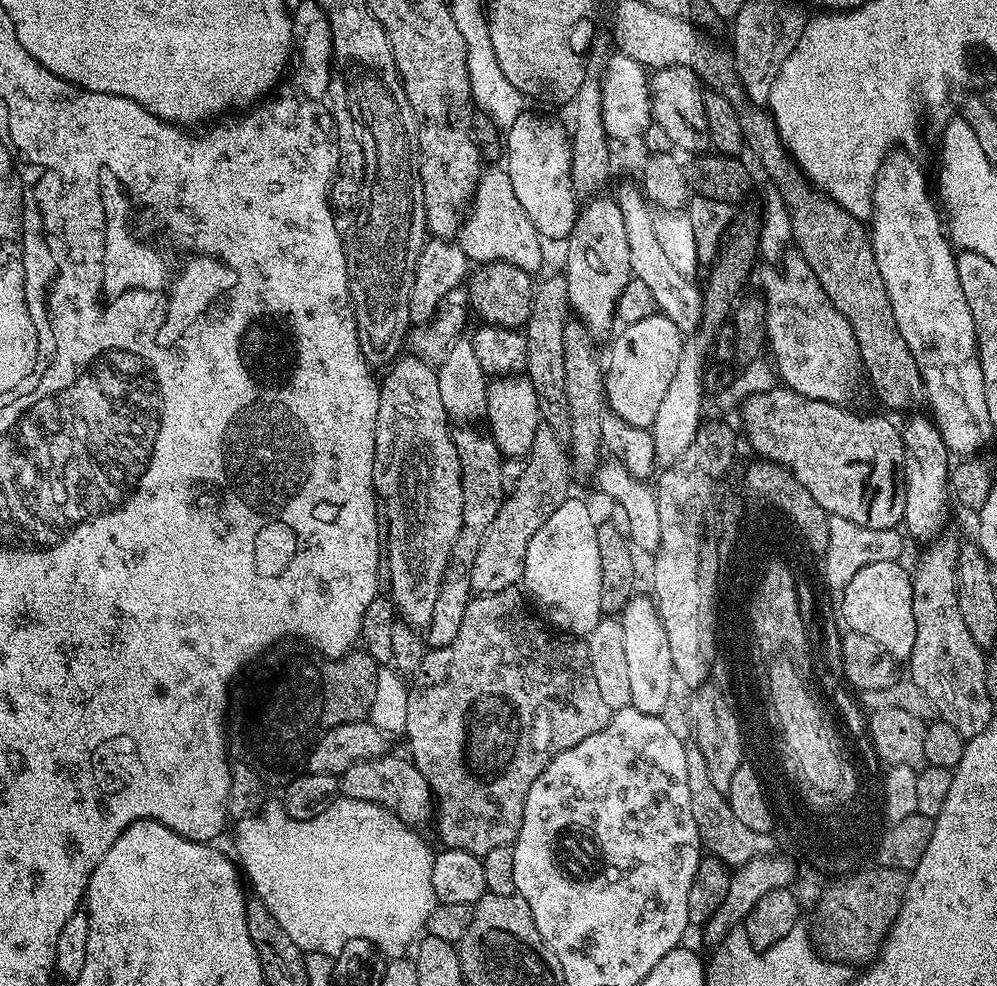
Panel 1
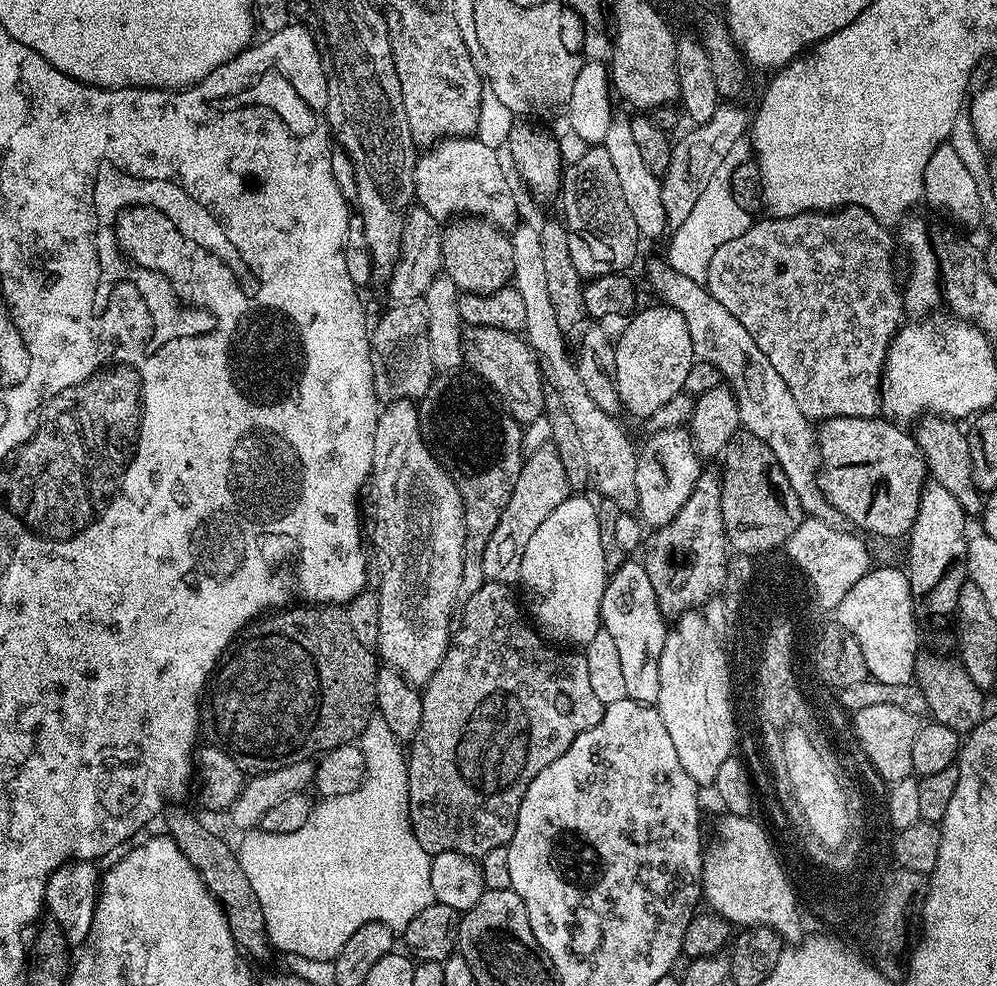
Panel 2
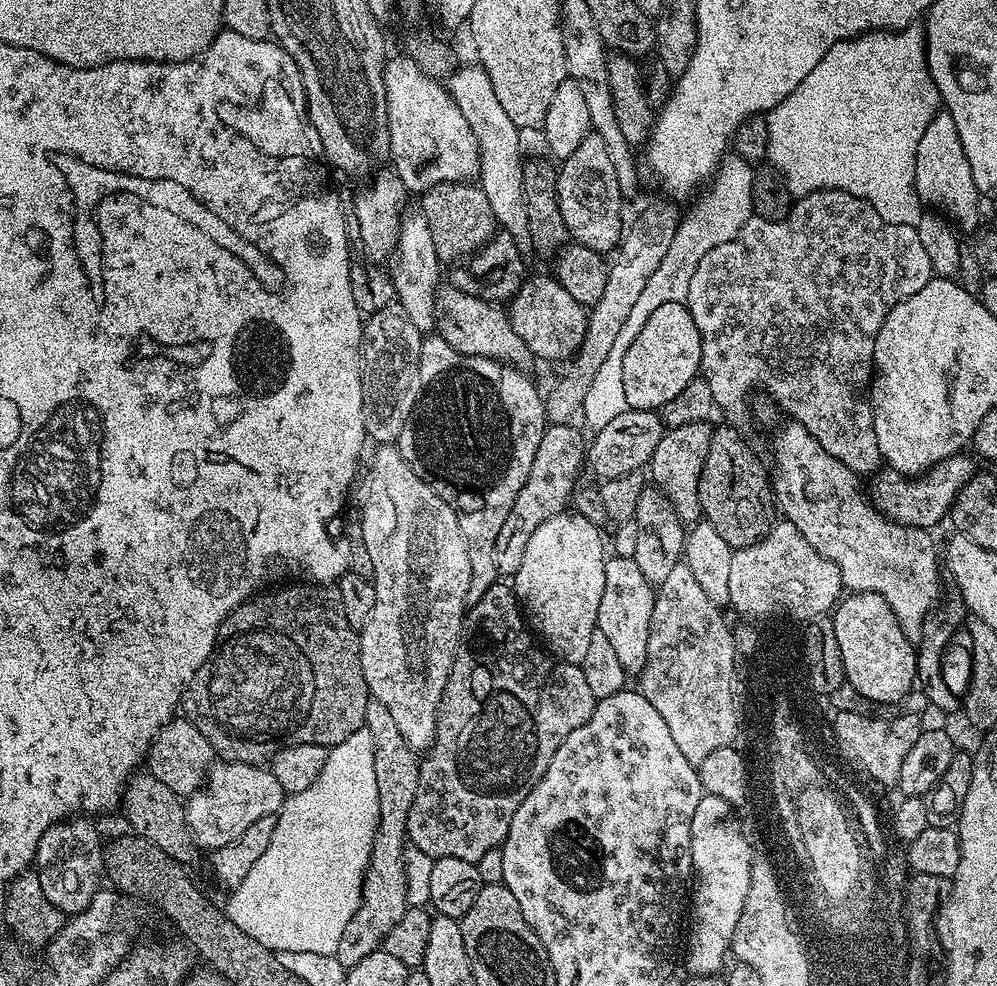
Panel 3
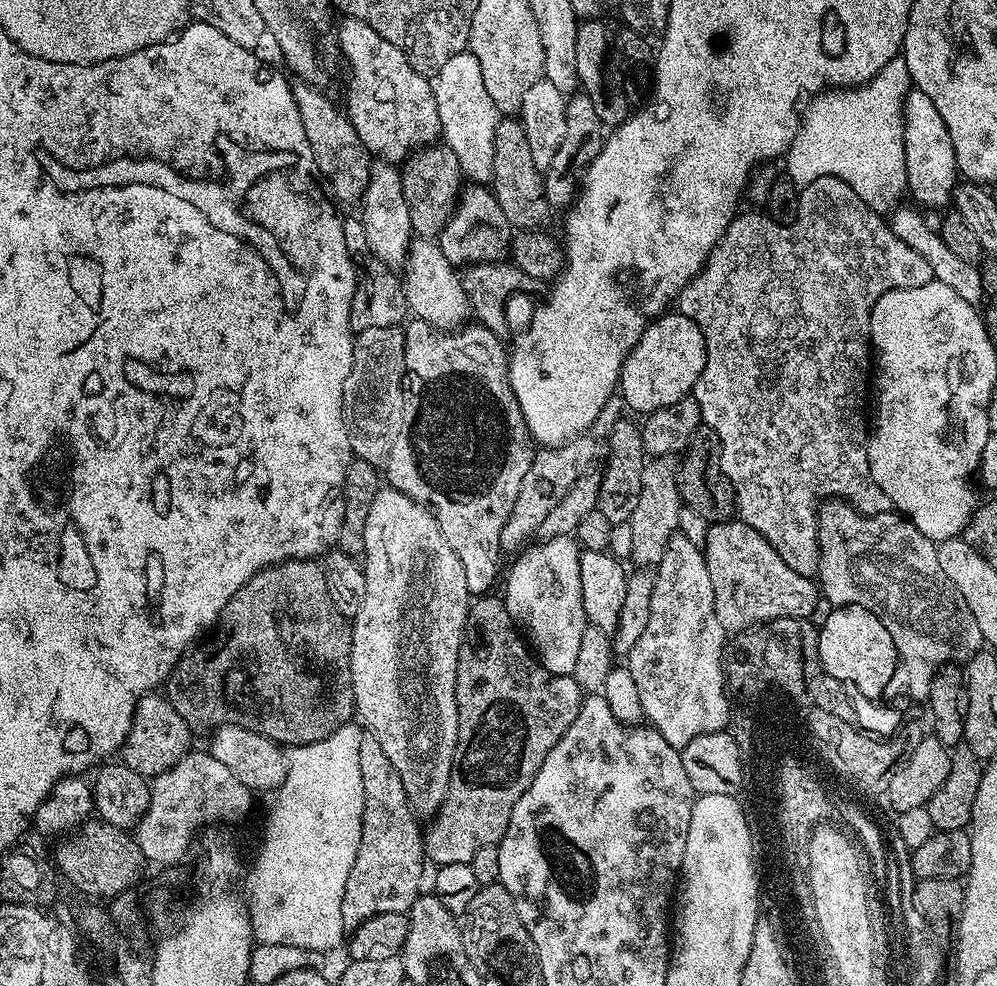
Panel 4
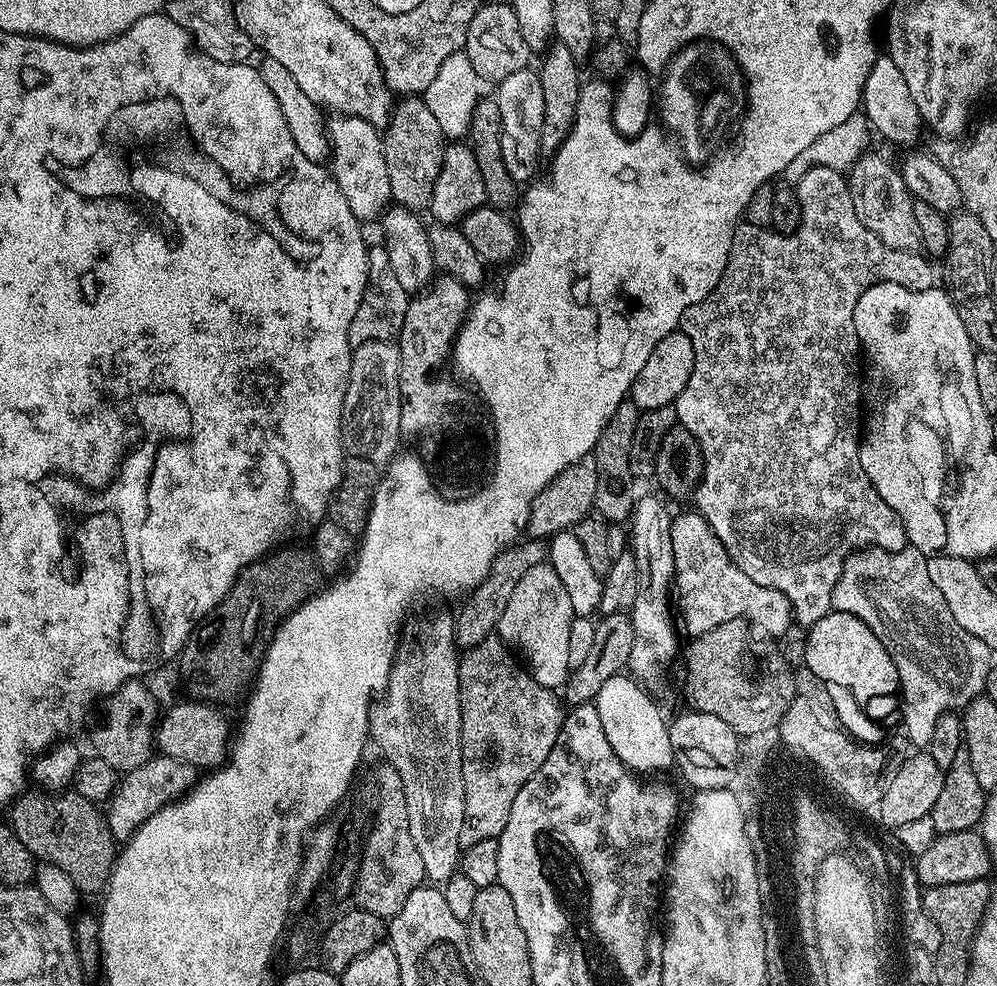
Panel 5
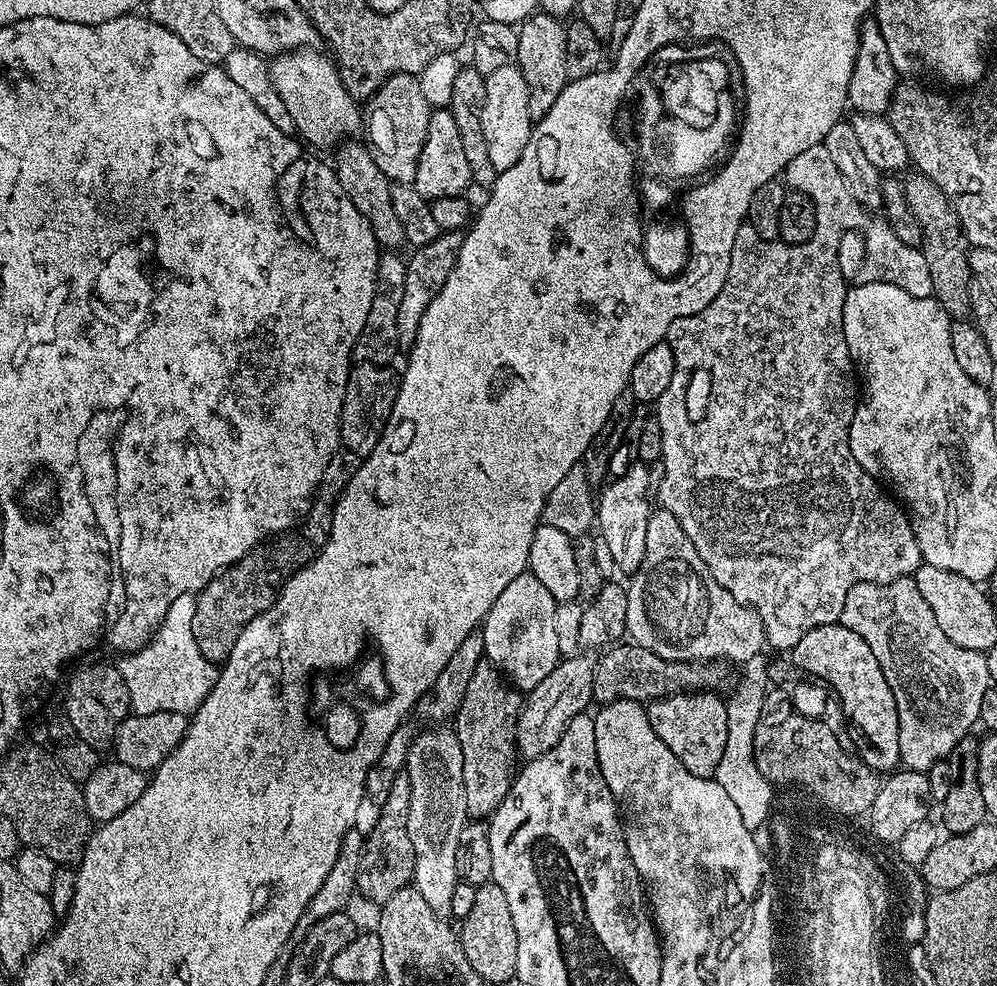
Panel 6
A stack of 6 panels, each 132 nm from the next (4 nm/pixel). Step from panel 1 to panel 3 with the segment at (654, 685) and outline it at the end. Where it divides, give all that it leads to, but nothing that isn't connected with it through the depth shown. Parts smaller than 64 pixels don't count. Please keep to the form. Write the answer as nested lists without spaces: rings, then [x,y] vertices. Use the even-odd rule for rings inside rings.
[[[612,554],[604,561],[605,585],[602,586],[602,602],[598,605],[597,629],[606,634],[610,647],[622,662],[622,670],[629,677],[639,677],[646,666],[646,642],[650,642],[650,618],[654,614],[656,593],[646,580],[638,563],[630,557]]]

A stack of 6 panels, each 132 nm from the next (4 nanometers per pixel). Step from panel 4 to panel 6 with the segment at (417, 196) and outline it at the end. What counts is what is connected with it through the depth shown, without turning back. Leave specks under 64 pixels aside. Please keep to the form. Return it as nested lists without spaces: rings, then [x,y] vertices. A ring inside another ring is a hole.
[[[411,72],[394,74],[374,93],[366,104],[366,132],[368,128],[367,147],[370,149],[374,162],[378,162],[378,170],[386,174],[392,184],[412,184],[418,174],[418,158],[422,154],[422,146],[426,142],[426,130],[430,130],[430,118],[434,111],[433,105],[426,102],[422,94],[419,79]]]

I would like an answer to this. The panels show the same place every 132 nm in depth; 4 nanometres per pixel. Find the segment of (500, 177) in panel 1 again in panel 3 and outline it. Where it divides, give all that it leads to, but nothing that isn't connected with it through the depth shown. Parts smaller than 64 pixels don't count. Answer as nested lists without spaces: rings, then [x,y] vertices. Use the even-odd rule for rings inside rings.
[[[401,54],[384,65],[384,85],[388,103],[388,129],[390,130],[390,164],[398,179],[408,187],[409,193],[423,194],[439,184],[468,182],[479,173],[480,155],[474,130],[458,110],[451,91],[444,88],[435,77],[428,76],[412,61],[411,56]]]

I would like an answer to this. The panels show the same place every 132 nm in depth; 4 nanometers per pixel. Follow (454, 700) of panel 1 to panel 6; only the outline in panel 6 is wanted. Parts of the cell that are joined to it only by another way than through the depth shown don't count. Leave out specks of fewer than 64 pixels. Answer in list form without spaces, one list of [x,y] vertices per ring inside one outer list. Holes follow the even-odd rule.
[[[487,662],[477,666],[454,717],[454,731],[462,746],[462,778],[469,817],[491,817],[510,790],[518,761],[516,723],[521,703],[521,693],[505,679],[500,669]]]

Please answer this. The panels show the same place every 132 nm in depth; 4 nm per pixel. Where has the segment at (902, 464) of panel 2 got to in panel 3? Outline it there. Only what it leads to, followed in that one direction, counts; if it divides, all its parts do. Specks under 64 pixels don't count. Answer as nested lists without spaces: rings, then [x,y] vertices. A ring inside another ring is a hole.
[[[957,454],[946,458],[928,469],[926,474],[921,474],[915,478],[903,476],[902,473],[895,472],[889,467],[877,471],[871,477],[873,480],[872,492],[870,488],[870,499],[873,506],[887,520],[893,520],[895,524],[929,530],[935,529],[935,524],[943,516],[945,519],[951,513],[952,503],[956,500],[956,495],[962,490],[962,486],[966,486],[968,479],[976,475],[978,471],[977,461],[971,455],[969,456],[968,454]]]

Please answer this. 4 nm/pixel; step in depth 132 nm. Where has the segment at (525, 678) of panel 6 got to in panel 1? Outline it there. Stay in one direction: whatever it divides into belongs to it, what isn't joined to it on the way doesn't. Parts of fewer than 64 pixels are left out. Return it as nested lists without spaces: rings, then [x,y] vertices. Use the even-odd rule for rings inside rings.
[[[569,498],[562,502],[562,506],[558,506],[558,510],[554,510],[554,514],[550,514],[550,518],[546,518],[542,530],[538,530],[538,534],[534,534],[534,538],[530,538],[530,550],[526,550],[522,584],[527,595],[531,599],[532,596],[536,599],[537,606],[548,615],[547,623],[553,629],[572,638],[587,637],[588,632],[594,630],[594,626],[598,626],[598,622],[602,619],[602,611],[599,606],[602,570],[599,568],[595,533],[597,523],[597,517],[592,517],[591,510],[582,501]]]

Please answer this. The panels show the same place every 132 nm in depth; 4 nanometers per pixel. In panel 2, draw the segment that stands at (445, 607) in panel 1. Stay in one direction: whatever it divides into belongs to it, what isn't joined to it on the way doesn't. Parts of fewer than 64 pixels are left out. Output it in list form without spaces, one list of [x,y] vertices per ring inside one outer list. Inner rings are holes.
[[[440,374],[436,381],[423,389],[418,400],[420,429],[422,438],[427,442],[428,449],[436,459],[452,473],[456,481],[466,522],[466,550],[462,562],[462,584],[458,586],[457,605],[462,606],[486,582],[482,570],[482,558],[486,554],[486,542],[490,542],[490,534],[498,526],[498,518],[502,518],[502,510],[510,502],[510,494],[514,494],[514,482],[518,482],[520,467],[524,464],[522,453],[524,428],[504,407],[499,396],[480,379],[471,374]]]

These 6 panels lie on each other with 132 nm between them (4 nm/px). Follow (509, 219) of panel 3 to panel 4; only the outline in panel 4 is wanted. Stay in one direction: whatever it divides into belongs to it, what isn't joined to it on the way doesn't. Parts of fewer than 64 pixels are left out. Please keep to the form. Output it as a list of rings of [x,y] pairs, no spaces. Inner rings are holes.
[[[471,50],[454,54],[454,58],[449,58],[444,63],[442,70],[438,70],[434,78],[432,93],[438,106],[443,143],[450,150],[454,150],[454,158],[458,158],[461,173],[471,183],[491,185],[494,170],[494,130],[502,113],[496,108],[494,98],[490,98],[482,82],[482,66],[478,66],[478,58],[474,58]]]

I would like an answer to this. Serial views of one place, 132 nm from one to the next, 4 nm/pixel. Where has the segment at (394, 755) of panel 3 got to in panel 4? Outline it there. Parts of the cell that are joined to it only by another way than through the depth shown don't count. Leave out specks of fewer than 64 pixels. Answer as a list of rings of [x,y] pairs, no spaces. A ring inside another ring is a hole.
[[[371,734],[362,738],[359,765],[365,786],[365,809],[362,812],[361,844],[342,894],[344,926],[348,930],[378,914],[407,913],[416,897],[421,895],[422,870],[426,863],[421,821],[406,798],[398,770],[390,766],[390,758],[386,758],[378,738]]]

